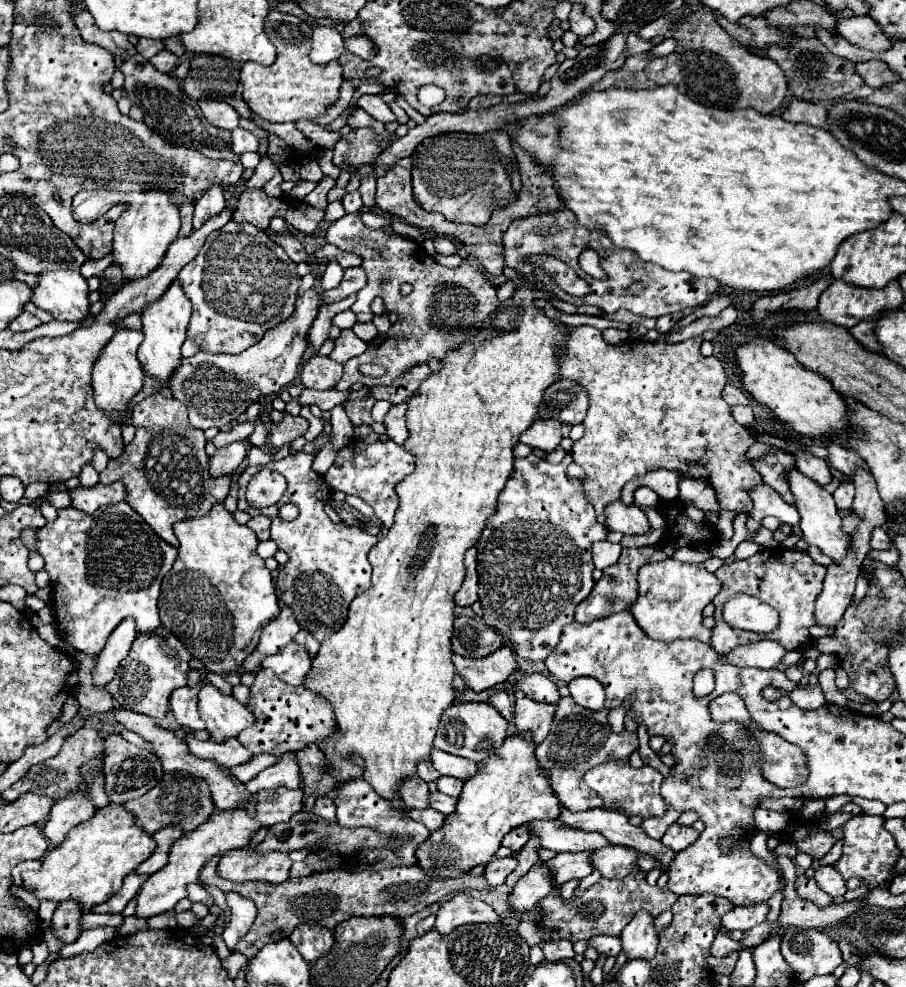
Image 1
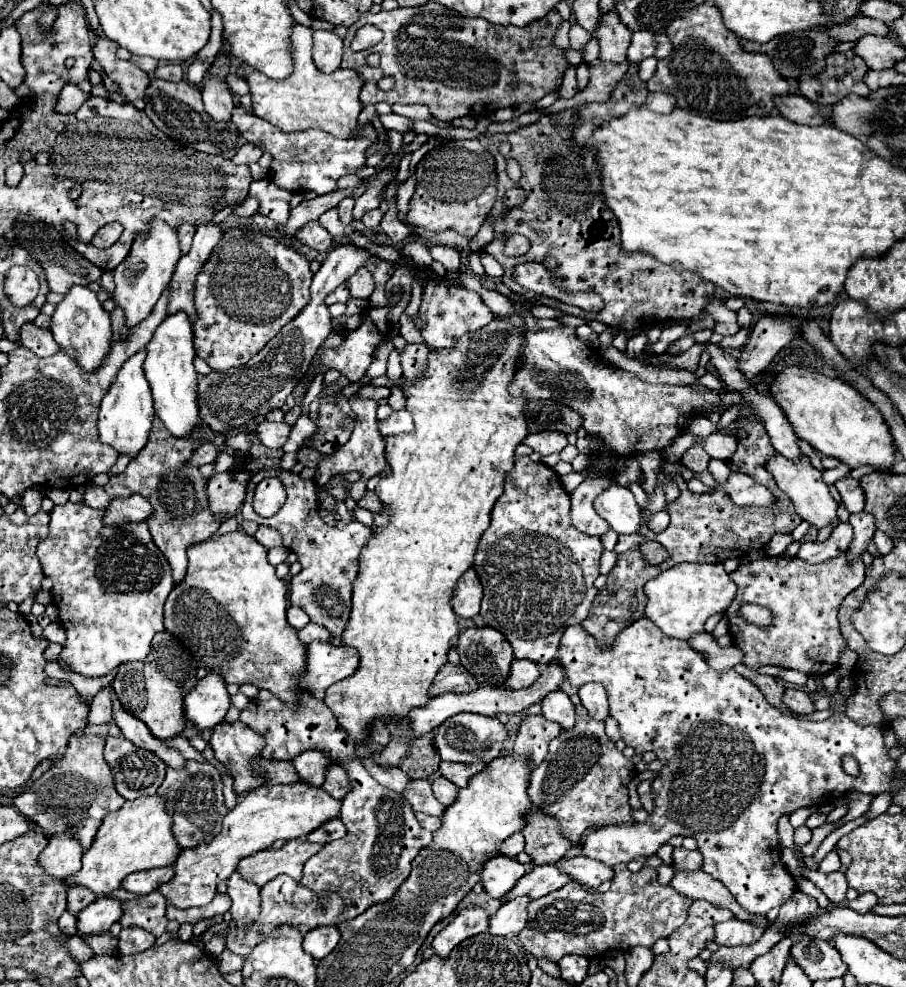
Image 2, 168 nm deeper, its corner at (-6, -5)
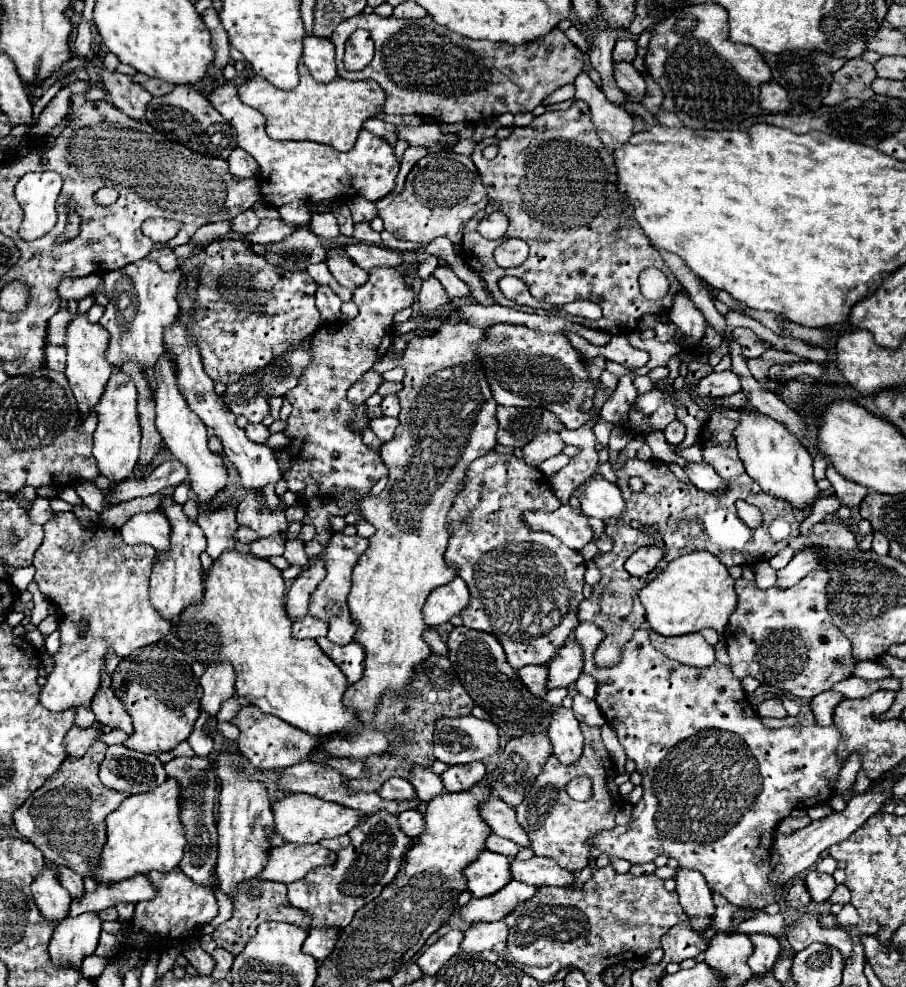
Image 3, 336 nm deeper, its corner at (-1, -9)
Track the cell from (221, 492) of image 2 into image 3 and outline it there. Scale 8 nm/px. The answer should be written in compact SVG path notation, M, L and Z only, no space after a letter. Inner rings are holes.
M236 501L222 505L218 511L202 511L198 513L198 525L202 527L208 547L206 553L212 559L218 559L218 555L226 549L234 549L234 533L238 529L236 523Z

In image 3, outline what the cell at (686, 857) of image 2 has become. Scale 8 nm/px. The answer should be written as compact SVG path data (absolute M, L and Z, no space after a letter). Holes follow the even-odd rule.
M678 869L676 871L676 893L680 897L680 905L692 917L692 927L702 929L710 927L710 915L714 915L714 903L712 903L712 891L708 889L704 875L696 869Z

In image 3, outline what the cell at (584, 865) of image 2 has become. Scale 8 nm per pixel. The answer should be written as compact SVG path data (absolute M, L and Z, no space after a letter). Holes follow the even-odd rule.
M532 857L528 861L510 863L514 879L530 885L558 885L558 887L572 887L578 881L578 875L570 869L558 867L552 859L546 857Z

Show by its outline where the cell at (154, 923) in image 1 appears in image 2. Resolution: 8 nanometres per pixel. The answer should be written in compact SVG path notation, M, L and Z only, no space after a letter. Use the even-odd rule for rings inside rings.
M123 927L119 937L119 953L121 955L135 955L149 949L155 943L155 937L141 927Z

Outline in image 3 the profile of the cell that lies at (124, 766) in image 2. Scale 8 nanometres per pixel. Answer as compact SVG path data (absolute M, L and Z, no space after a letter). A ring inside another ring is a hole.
M110 745L100 763L100 781L110 789L136 795L162 785L166 771L154 755L130 751L124 745Z

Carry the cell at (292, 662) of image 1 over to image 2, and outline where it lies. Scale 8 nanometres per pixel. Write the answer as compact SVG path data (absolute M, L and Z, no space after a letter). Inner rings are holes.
M313 641L307 645L307 671L301 685L309 691L325 691L333 683L351 677L359 667L359 653L347 645Z

